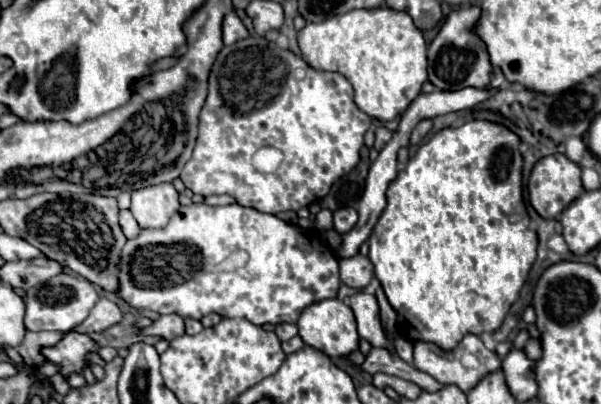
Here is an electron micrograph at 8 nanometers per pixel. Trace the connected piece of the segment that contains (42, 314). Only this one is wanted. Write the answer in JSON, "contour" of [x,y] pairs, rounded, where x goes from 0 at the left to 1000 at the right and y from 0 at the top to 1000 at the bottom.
{"contour":[[[103,676],[87,691],[80,691],[70,705],[50,710],[43,720],[43,814],[47,819],[116,819],[120,809],[133,804],[150,765],[163,745],[163,725],[153,710],[150,696],[123,681],[123,676]]]}

